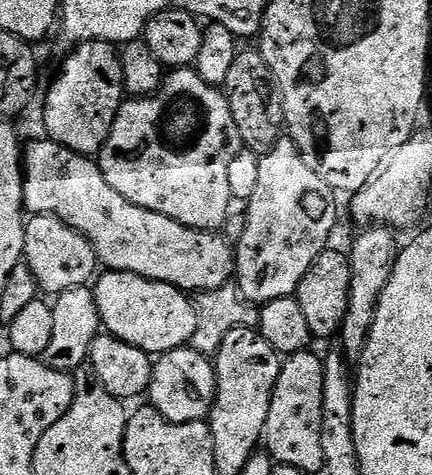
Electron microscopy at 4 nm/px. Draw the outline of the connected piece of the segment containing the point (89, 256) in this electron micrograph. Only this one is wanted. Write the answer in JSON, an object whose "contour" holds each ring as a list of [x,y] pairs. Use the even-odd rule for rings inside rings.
{"contour":[[[35,215],[26,222],[23,261],[29,271],[33,271],[40,290],[44,294],[51,293],[50,295],[58,295],[70,289],[82,289],[97,273],[95,246],[77,231],[73,231],[73,227],[49,215]]]}

